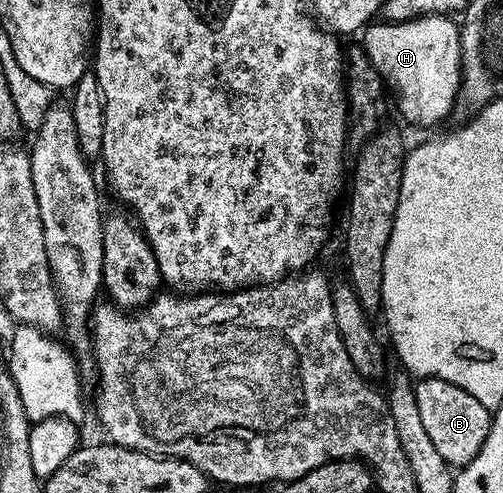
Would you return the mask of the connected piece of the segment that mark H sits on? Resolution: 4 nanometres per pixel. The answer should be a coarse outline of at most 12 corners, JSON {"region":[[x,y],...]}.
{"region":[[453,16],[371,23],[361,48],[410,125],[451,116]]}

